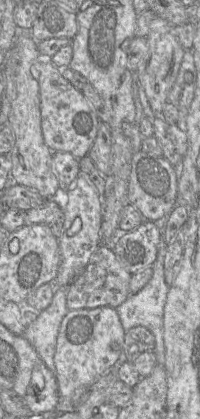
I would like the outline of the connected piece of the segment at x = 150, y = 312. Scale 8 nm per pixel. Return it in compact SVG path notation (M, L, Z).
M162 242L157 258L152 265L153 274L149 282L137 293L131 295L117 308L125 331L144 326L155 337L154 353L157 364L165 364L165 345L163 339L163 316L170 286L164 275L165 244Z

